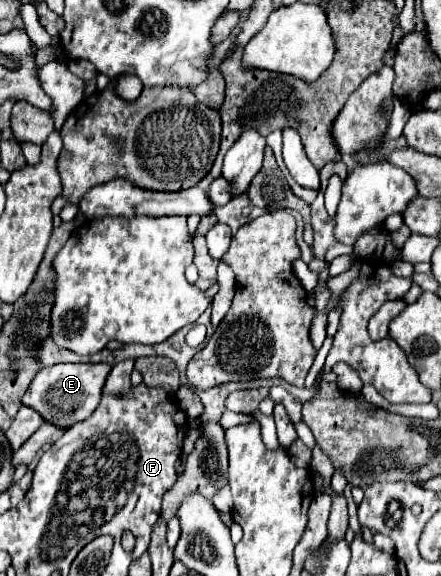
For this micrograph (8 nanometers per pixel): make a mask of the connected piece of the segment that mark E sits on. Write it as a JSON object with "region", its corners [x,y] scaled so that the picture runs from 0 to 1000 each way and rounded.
{"region":[[[129,632],[98,639],[79,649],[66,677],[52,688],[52,701],[88,715],[102,733],[152,747],[166,736],[197,729],[215,715],[247,646],[252,632]]]}

